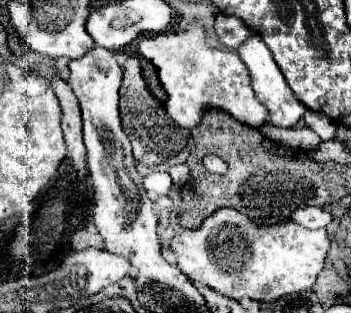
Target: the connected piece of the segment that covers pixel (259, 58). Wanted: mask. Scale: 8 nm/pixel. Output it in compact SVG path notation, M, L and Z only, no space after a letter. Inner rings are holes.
M254 34L252 38L248 38L248 40L238 48L238 54L240 54L240 58L242 58L242 61L248 68L251 76L251 85L252 88L254 88L254 92L256 92L256 96L258 96L258 100L260 100L262 104L266 104L266 108L268 108L268 118L266 118L266 122L270 122L270 124L274 124L274 126L282 126L282 128L292 128L292 126L304 116L306 106L296 100L294 92L292 92L290 86L286 84L286 78L284 78L284 74L280 72L278 64L274 62L272 52L270 52L268 46L264 44L264 40L262 40L258 34Z

